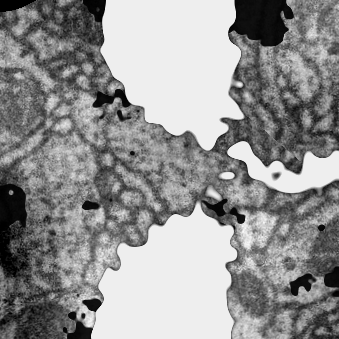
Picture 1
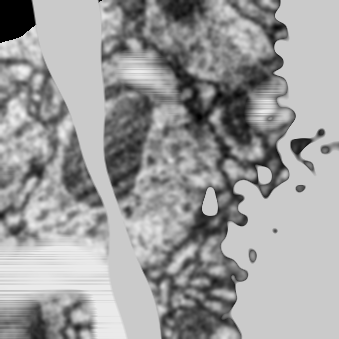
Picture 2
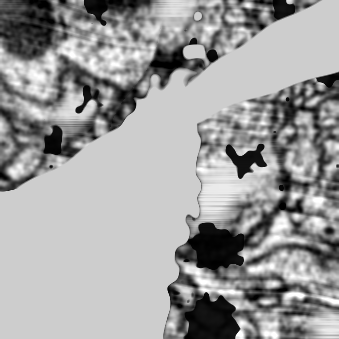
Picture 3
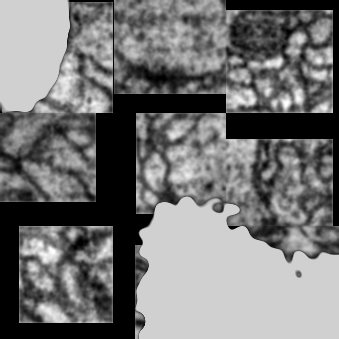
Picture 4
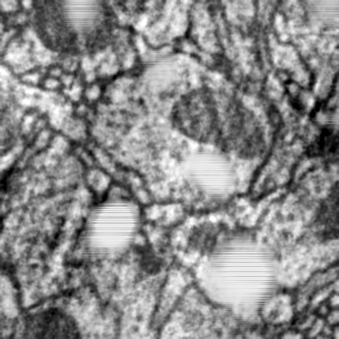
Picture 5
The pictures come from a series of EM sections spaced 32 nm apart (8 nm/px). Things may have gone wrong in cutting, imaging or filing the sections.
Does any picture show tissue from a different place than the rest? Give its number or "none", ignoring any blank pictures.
none

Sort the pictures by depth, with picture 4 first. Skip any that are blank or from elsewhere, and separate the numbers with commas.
4, 3, 1, 5, 2

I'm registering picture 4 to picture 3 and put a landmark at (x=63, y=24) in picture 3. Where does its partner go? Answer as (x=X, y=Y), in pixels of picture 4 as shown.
(x=78, y=20)

